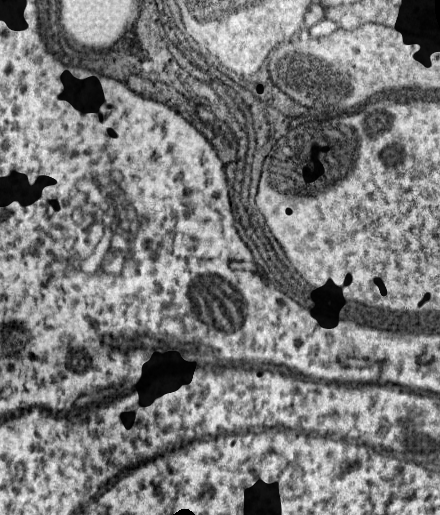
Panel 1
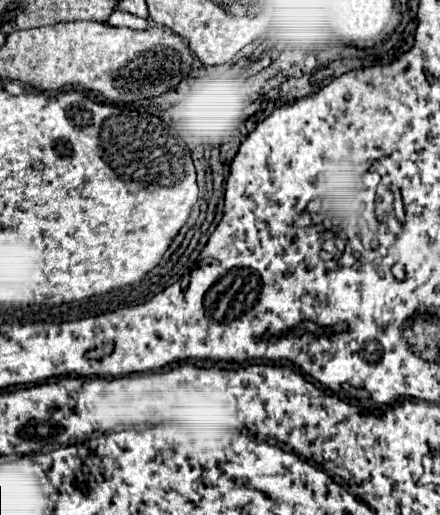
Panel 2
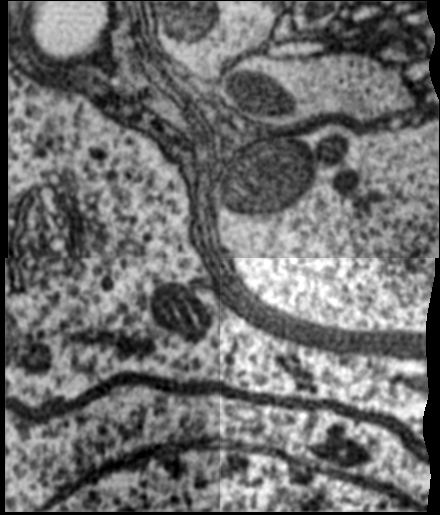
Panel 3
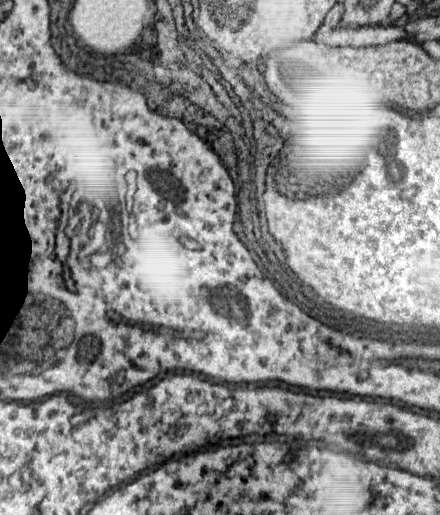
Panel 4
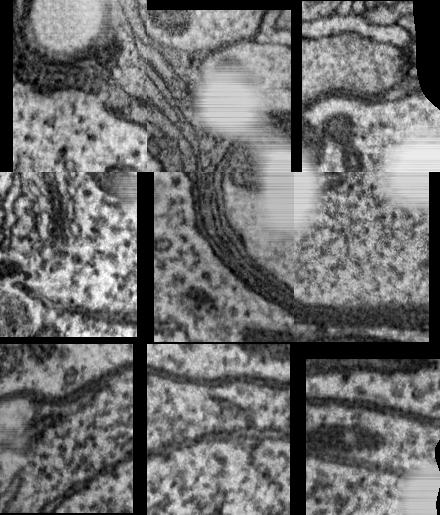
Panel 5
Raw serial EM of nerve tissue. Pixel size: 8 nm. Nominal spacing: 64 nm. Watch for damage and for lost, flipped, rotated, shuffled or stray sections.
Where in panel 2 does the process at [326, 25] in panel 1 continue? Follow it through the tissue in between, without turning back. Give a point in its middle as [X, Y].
[121, 20]

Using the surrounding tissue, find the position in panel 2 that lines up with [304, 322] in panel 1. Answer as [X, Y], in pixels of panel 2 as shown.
[144, 313]

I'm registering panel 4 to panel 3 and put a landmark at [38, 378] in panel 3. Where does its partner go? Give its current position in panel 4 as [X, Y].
[89, 371]

